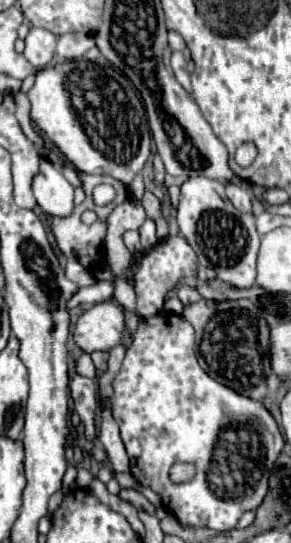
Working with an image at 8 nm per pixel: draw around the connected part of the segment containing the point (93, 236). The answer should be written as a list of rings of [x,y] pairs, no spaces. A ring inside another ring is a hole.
[[[79,172],[79,180],[83,184],[83,190],[85,190],[85,200],[83,204],[75,206],[75,210],[71,212],[71,216],[51,216],[51,232],[55,236],[55,242],[57,242],[57,248],[63,252],[65,258],[75,258],[85,270],[95,270],[97,266],[103,266],[105,264],[105,254],[103,254],[103,240],[105,240],[105,234],[107,234],[107,216],[113,212],[113,208],[125,200],[129,200],[129,192],[127,192],[127,186],[123,186],[123,182],[115,180],[113,176],[91,176],[91,174],[85,174],[85,172]],[[103,182],[109,182],[115,190],[117,190],[117,198],[107,204],[107,206],[101,206],[97,208],[91,200],[91,190],[97,186],[97,184],[103,184]],[[85,210],[93,210],[97,214],[97,220],[93,224],[83,224],[81,220],[81,214]]]

